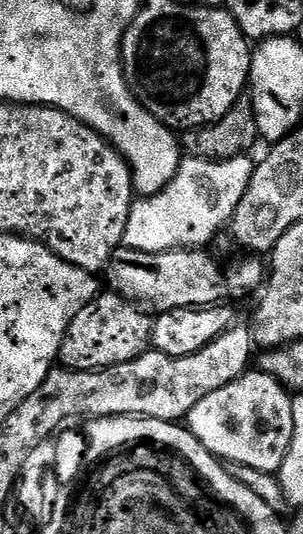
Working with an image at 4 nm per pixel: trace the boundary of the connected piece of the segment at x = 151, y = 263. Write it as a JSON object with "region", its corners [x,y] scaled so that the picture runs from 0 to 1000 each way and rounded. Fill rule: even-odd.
{"region":[[[399,463],[386,466],[363,485],[350,517],[356,517],[353,539],[366,547],[386,549],[393,556],[409,556],[429,566],[459,567],[492,581],[515,579],[528,586],[545,586],[564,579],[667,579],[693,571],[736,571],[743,567],[779,567],[802,556],[818,556],[828,549],[855,551],[878,534],[878,496],[868,487],[842,479],[809,479],[809,489],[795,496],[766,496],[752,506],[739,506],[693,476],[673,474],[670,464],[637,463],[627,466],[561,466],[551,474],[485,474],[452,466]]]}

